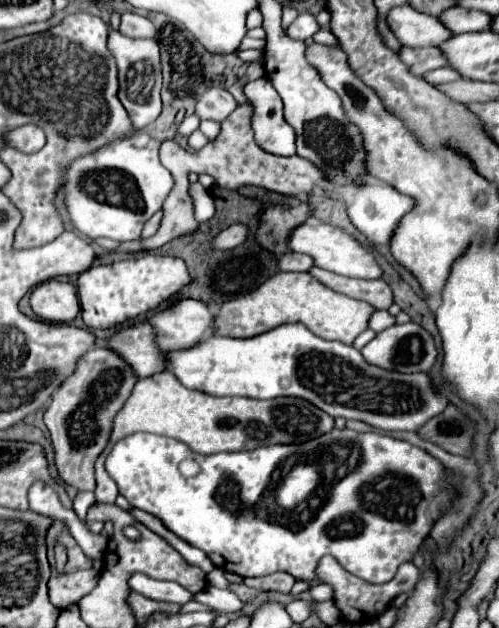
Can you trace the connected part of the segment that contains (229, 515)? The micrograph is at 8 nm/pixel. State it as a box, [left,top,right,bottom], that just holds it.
[105,430,449,586]

